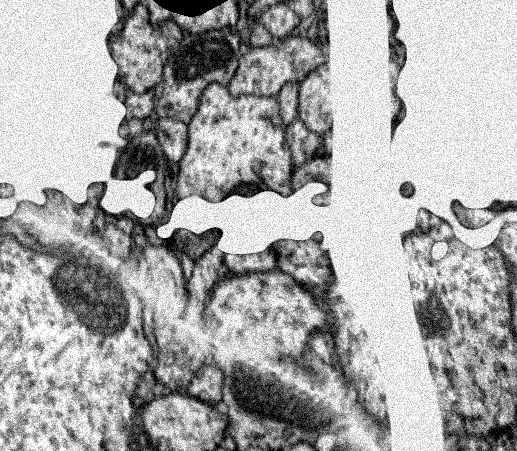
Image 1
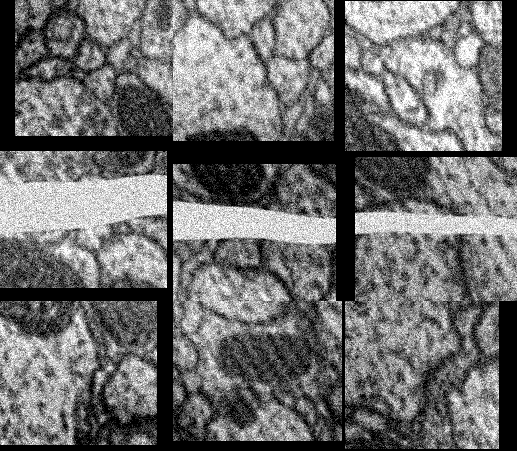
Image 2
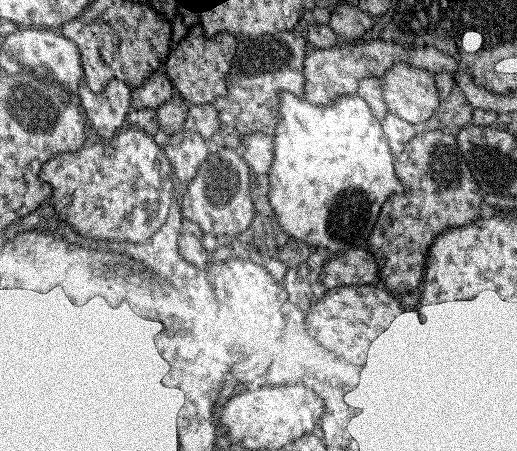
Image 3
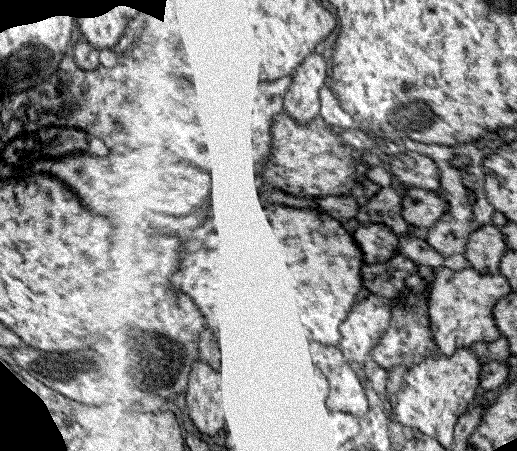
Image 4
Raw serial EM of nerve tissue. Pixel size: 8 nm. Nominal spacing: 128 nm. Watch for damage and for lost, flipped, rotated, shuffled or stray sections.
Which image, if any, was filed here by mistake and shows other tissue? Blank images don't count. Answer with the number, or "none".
none

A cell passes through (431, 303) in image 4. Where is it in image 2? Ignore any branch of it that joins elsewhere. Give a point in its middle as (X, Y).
(110, 6)

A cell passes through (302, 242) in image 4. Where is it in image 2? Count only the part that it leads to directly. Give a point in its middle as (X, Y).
(219, 117)

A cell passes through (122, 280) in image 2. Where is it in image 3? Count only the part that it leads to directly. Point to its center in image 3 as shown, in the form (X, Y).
(250, 307)

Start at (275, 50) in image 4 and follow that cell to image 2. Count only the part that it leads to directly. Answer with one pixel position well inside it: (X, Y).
(137, 391)

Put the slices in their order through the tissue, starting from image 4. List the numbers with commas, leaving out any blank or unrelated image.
4, 3, 1, 2

